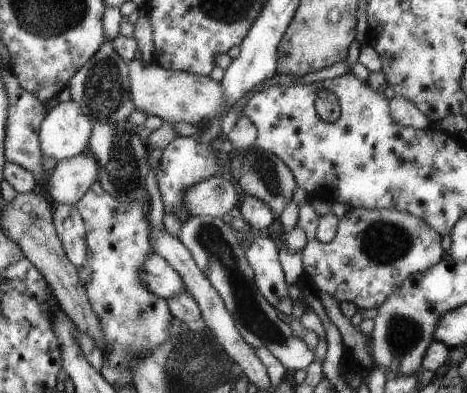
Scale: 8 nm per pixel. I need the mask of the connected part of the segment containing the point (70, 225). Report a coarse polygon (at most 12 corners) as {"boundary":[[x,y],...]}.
{"boundary":[[53,204],[52,222],[68,260],[88,251],[84,223],[71,204]]}

